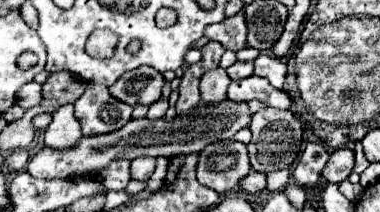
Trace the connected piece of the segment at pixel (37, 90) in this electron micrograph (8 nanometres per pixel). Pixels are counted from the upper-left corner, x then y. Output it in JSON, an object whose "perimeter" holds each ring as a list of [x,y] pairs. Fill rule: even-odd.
{"perimeter":[[[28,82],[26,86],[22,86],[22,90],[18,90],[18,102],[24,110],[30,110],[34,106],[40,106],[44,100],[42,96],[42,86],[36,82]]]}

